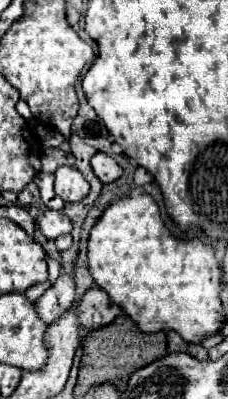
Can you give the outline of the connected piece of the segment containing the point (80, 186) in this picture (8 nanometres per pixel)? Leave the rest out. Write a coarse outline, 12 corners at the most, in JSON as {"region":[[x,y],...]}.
{"region":[[79,170],[55,172],[55,192],[65,202],[81,202],[89,184]]}

